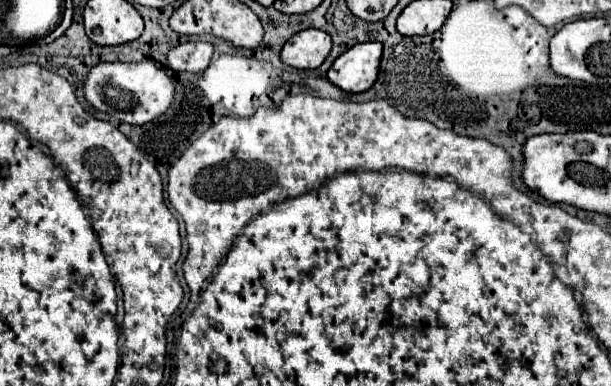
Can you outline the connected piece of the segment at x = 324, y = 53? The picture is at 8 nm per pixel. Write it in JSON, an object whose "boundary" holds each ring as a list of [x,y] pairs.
{"boundary":[[[306,29],[290,37],[282,49],[282,61],[296,69],[316,69],[330,53],[332,39],[326,31]]]}

